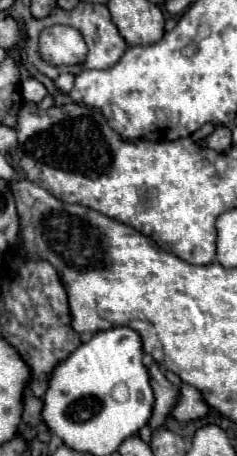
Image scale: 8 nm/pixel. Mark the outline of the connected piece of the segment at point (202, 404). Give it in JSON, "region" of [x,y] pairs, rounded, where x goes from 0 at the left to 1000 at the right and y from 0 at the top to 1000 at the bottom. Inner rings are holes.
{"region":[[[696,811],[696,825],[730,838],[764,846],[764,868],[755,868],[755,890],[738,890],[738,921],[848,921],[890,904],[890,890],[857,877],[848,860],[814,846],[789,846],[764,838],[764,829],[747,820],[730,820],[722,811]]]}

